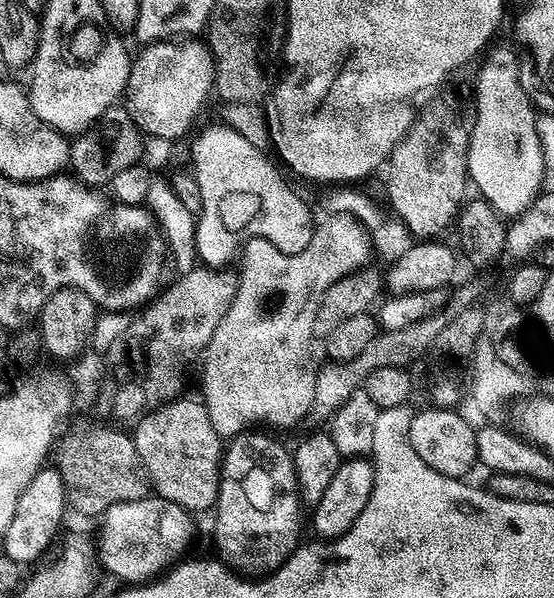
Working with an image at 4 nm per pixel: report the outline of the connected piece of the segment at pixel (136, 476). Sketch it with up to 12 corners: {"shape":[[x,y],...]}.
{"shape":[[112,427],[59,436],[54,469],[80,515],[149,494],[135,438]]}

